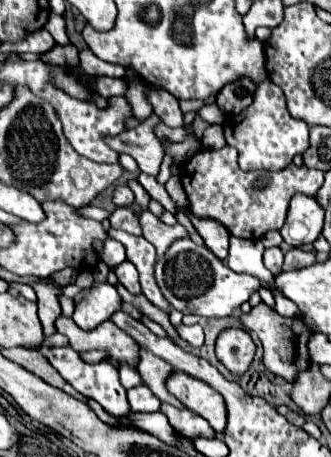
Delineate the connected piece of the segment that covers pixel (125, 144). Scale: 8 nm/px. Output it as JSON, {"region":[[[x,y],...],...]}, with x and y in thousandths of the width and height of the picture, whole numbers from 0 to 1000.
{"region":[[[459,247],[456,258],[444,258],[438,267],[426,267],[420,276],[378,284],[353,298],[335,302],[311,302],[323,306],[347,333],[378,333],[390,341],[408,346],[408,354],[420,359],[426,376],[450,381],[450,385],[474,385],[486,350],[498,341],[498,328],[480,311],[480,302],[468,302],[468,276],[480,267],[480,256]]]}

